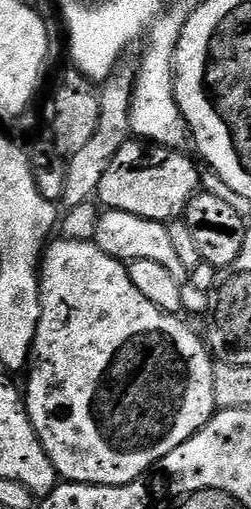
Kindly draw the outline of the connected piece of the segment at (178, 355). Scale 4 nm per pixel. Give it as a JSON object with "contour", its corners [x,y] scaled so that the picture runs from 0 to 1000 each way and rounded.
{"contour":[[[211,473],[167,501],[159,540],[159,627],[143,646],[143,668],[127,676],[127,701],[112,735],[112,774],[92,776],[112,809],[112,823],[199,904],[215,912],[227,933],[255,947],[339,947],[347,955],[482,955],[518,951],[550,935],[566,935],[622,914],[645,896],[693,888],[709,872],[757,864],[773,849],[789,849],[861,811],[853,782],[853,705],[821,678],[721,627],[693,617],[633,609],[550,566],[534,566],[534,550],[518,550],[498,517],[462,507],[422,503],[382,485],[378,473],[275,475]]]}

